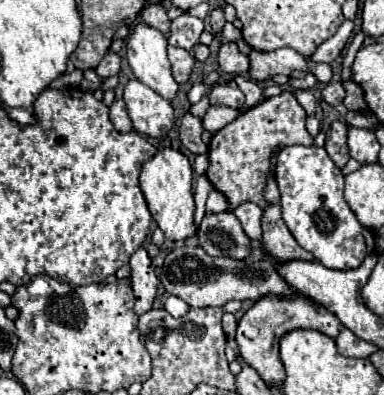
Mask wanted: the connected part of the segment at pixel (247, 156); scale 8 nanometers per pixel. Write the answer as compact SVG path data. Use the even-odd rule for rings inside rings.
M284 90L280 96L266 98L258 106L242 112L234 122L224 126L212 136L208 144L208 180L212 186L222 192L228 200L228 212L232 212L240 202L254 202L260 208L266 208L268 202L262 198L262 188L266 186L270 174L270 154L276 146L286 148L292 144L310 146L314 140L304 128L306 110L298 104L294 92Z

